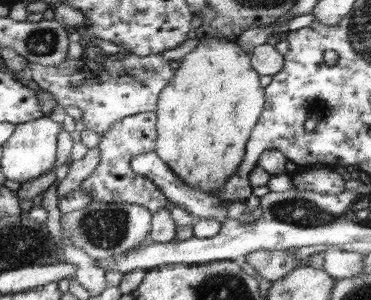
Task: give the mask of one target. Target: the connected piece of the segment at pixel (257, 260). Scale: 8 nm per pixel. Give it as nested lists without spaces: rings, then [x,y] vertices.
[[[259,250],[249,253],[247,262],[253,266],[257,275],[275,281],[285,277],[291,270],[303,265],[305,261],[297,261],[293,255],[284,251]]]

